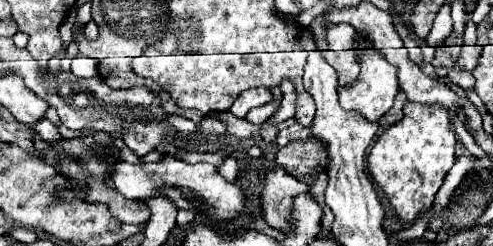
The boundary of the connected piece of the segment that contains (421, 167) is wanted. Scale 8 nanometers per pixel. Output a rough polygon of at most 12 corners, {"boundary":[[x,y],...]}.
{"boundary":[[407,101],[367,157],[401,221],[455,163],[449,109]]}

